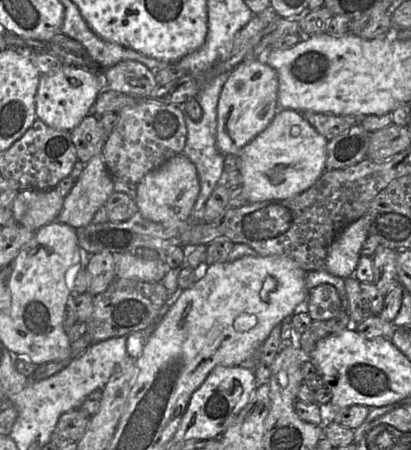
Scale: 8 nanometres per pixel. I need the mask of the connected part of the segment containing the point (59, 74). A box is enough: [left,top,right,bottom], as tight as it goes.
[35,65,101,132]

